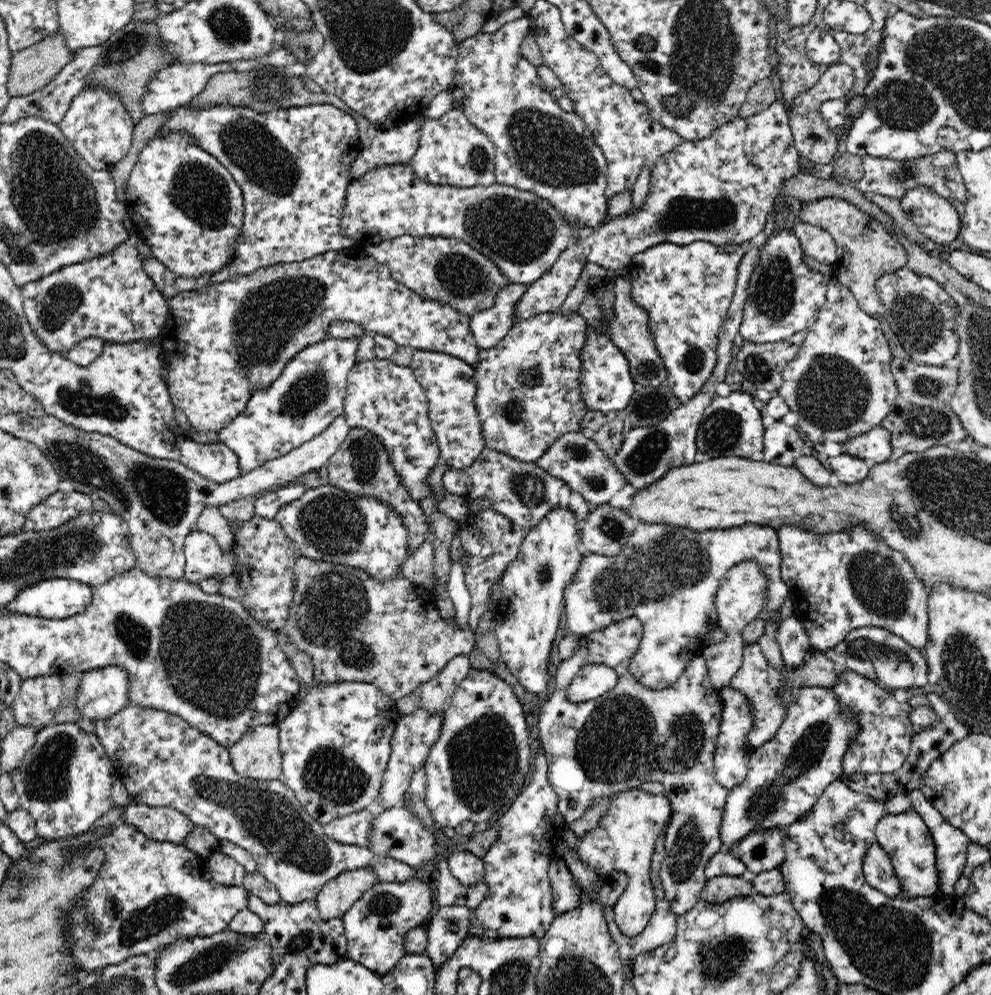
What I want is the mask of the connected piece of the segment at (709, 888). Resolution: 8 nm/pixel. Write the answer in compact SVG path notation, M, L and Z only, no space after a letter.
M717 876L706 881L701 898L703 902L723 903L732 896L748 896L754 885L741 876Z

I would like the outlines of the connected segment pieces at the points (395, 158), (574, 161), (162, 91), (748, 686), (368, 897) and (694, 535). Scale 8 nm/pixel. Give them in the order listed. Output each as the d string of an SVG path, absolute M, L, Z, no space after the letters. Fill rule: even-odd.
M420 118L387 131L378 131L372 144L363 149L351 164L351 175L355 180L380 164L409 163L416 155L420 140Z
M523 17L504 24L494 34L480 30L475 36L457 44L459 57L452 88L460 88L464 92L458 107L494 144L495 179L498 184L534 192L576 226L599 226L607 215L606 157L595 144L584 119L575 111L562 110L557 97L548 92L540 79L537 68L522 56L520 46L529 32L530 22Z
M239 60L234 62L223 62L218 64L204 64L204 63L182 63L176 62L167 66L162 71L158 72L152 80L150 80L150 88L145 92L142 99L143 115L158 114L169 112L172 108L188 104L197 94L200 94L206 84L210 82L210 78L216 74L226 72L247 72L254 68L258 61Z
M758 643L746 644L743 650L742 664L734 672L730 678L732 688L737 688L742 694L745 694L751 704L753 704L753 729L747 736L747 744L752 746L752 749L766 744L766 741L772 740L778 732L781 724L787 715L787 708L794 702L797 697L798 690L804 686L799 685L789 686L784 673L798 673L801 666L787 666L782 664L782 668L772 666L768 659L762 654Z
M417 878L406 882L376 883L341 916L346 937L346 959L379 976L392 972L398 961L408 954L405 945L407 932L411 928L428 924L435 901L430 886Z
M638 522L638 528L629 536L620 556L584 556L575 579L565 590L563 610L569 634L582 638L629 616L638 617L643 622L643 636L632 655L630 672L646 688L668 688L675 684L691 660L703 653L706 647L704 640L709 633L719 628L714 598L720 586L720 577L724 577L730 568L745 561L755 561L762 566L769 578L769 587L760 617L766 622L778 614L782 602L788 597L788 587L780 579L778 544L777 530L765 525L747 523L735 528L694 532L688 528Z

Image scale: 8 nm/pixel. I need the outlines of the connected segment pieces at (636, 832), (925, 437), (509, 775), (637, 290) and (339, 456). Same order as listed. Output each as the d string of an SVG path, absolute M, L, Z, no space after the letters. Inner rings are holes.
M637 789L616 794L610 810L600 824L580 838L577 854L598 874L622 870L628 875L628 885L614 906L614 924L619 926L623 937L629 938L642 932L654 912L656 895L648 876L652 852L662 838L669 820L666 795L639 792Z
M893 357L890 360L890 370L898 387L898 394L894 407L880 420L878 426L890 432L893 448L904 448L906 452L924 452L932 446L956 446L964 440L964 427L950 404L957 389L958 368L930 366Z
M472 668L458 685L443 714L441 738L430 749L425 766L428 786L424 798L437 827L454 828L470 820L479 829L485 827L498 810L515 802L530 771L530 732L522 707L512 688L497 674L490 674L490 670Z
M702 240L686 245L661 242L638 252L629 263L632 296L646 309L650 332L666 365L666 383L680 404L693 399L712 376L717 363L719 332L732 304L738 264L744 254L742 244L716 244Z
M350 428L346 440L338 450L328 459L329 483L360 497L370 496L386 502L398 515L406 521L410 529L409 548L414 553L422 540L429 534L429 524L418 503L410 497L410 492L402 484L401 476L392 464L389 452L382 441L367 428Z

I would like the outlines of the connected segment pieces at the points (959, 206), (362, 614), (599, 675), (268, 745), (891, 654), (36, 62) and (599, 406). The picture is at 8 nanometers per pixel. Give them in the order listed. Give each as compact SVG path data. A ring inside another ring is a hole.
M941 151L932 156L922 156L911 161L894 161L890 159L873 158L867 156L864 158L863 168L865 174L859 182L852 183L854 187L858 187L862 192L876 192L882 196L890 196L890 198L902 198L906 190L916 188L920 184L926 185L928 188L934 189L940 196L946 198L952 203L952 206L962 216L965 211L966 189L961 172L958 168L957 156L954 152ZM944 180L954 180L958 184L958 188L951 192L945 185Z
M298 556L296 560L295 587L293 601L290 605L289 615L285 625L285 635L292 642L293 646L298 650L304 650L311 658L313 664L313 679L317 682L330 684L332 682L362 682L366 681L375 684L386 696L393 701L404 696L408 696L410 692L415 691L422 682L428 682L432 676L436 676L454 656L458 654L469 655L475 645L475 634L473 630L459 630L455 622L451 618L442 618L437 609L437 596L429 587L423 587L416 583L410 582L402 574L393 579L378 583L376 579L372 579L368 573L356 568L348 566L330 564L320 560L313 560Z
M588 664L575 674L567 688L567 698L574 703L594 700L610 692L618 680L616 671L606 665Z
M260 725L246 732L233 747L229 748L229 758L234 771L241 777L262 782L280 780L282 753L278 746L277 725Z
M856 628L856 630L852 630L846 637L842 638L842 642L838 642L834 648L817 650L811 647L804 662L812 657L814 653L822 653L824 657L834 663L838 673L854 671L867 679L878 682L880 687L890 691L906 690L913 685L915 669L904 650L905 648L912 650L912 647L905 640L884 628Z
M58 30L54 35L46 36L40 43L16 52L11 58L10 78L8 83L9 96L18 97L30 92L36 92L49 84L66 64L72 62L77 53L72 53L66 45L66 37Z
M594 329L587 330L587 343L582 351L581 391L589 410L624 410L634 394L636 384L630 375L630 365L624 353L604 335Z

